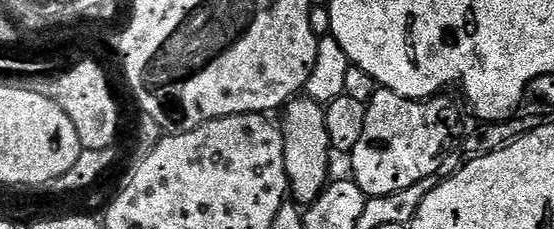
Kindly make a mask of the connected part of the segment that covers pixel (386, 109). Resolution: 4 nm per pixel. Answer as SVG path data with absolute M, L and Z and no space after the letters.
M388 88L377 90L366 106L362 138L358 138L358 146L354 146L350 153L351 179L365 196L389 196L423 180L433 179L444 159L459 144L461 147L466 136L464 120L459 110L452 108L450 101L440 99L444 98L433 98L427 102L407 100Z

